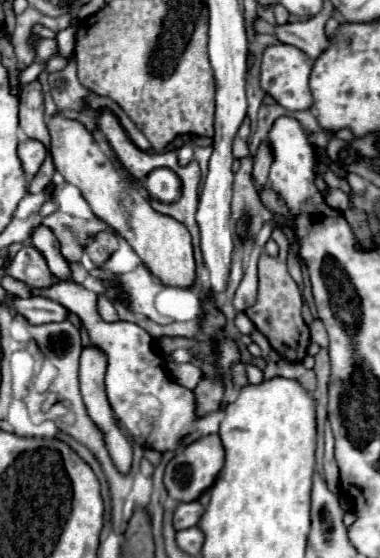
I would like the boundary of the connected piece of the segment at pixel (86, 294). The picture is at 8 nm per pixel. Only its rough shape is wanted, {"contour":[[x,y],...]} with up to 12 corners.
{"contour":[[68,280],[32,290],[72,310],[108,356],[114,416],[142,448],[176,450],[194,392],[164,370],[146,330],[104,322]]}

